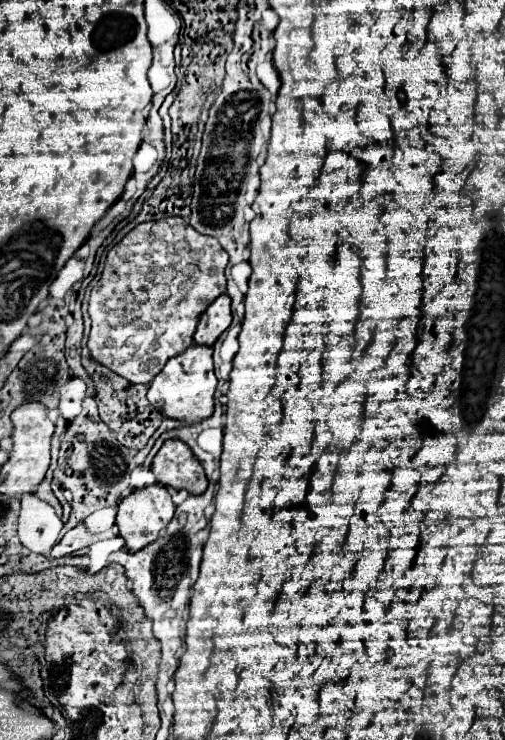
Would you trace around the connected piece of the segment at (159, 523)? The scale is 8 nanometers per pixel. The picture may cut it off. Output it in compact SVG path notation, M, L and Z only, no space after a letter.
M150 485L138 491L132 491L126 499L120 501L118 505L118 515L116 515L116 525L118 525L118 535L126 541L126 549L130 553L136 553L138 549L144 549L150 545L150 541L158 539L158 533L166 529L166 525L174 517L174 503L166 487L162 485Z

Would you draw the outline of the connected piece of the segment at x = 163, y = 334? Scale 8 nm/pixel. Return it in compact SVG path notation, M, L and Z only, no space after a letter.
M164 217L160 221L134 227L116 247L108 251L102 275L90 293L90 355L100 365L108 367L130 383L150 383L170 357L176 357L192 345L198 317L216 297L226 293L226 265L228 253L222 249L222 245L214 237L200 235L182 217Z

